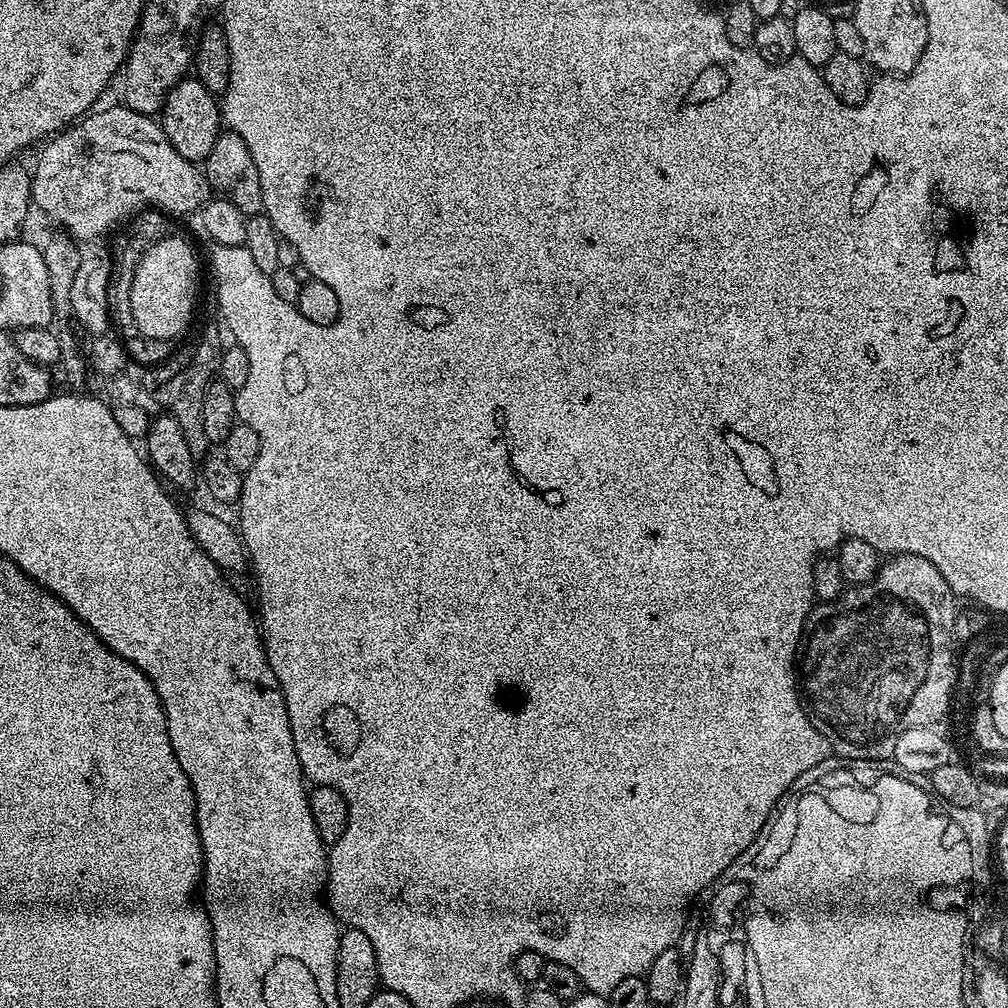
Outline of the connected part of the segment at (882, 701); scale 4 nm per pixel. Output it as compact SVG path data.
M918 554L889 555L881 563L874 578L865 584L853 584L845 587L838 598L825 600L813 607L811 614L804 618L804 635L802 647L798 652L798 687L800 699L805 712L812 719L812 724L827 738L837 757L849 762L888 762L893 759L895 742L899 735L915 727L930 726L936 723L941 713L949 705L948 688L952 688L952 660L948 660L948 649L953 646L955 616L958 599L951 592L948 577L938 574L938 566L934 562L926 562L926 558L918 558Z

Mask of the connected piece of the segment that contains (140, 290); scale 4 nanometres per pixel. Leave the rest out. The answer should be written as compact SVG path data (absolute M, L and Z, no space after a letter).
M175 234L170 237L166 237L165 240L157 242L157 244L150 245L150 247L144 252L141 260L137 264L137 268L134 272L133 288L130 290L130 298L126 302L127 307L132 307L132 320L136 323L135 331L141 336L146 338L162 338L175 341L176 336L180 336L188 328L188 323L192 320L192 311L196 308L196 283L200 280L200 260L196 257L196 252L192 249L192 244L188 240L183 240L180 234Z

